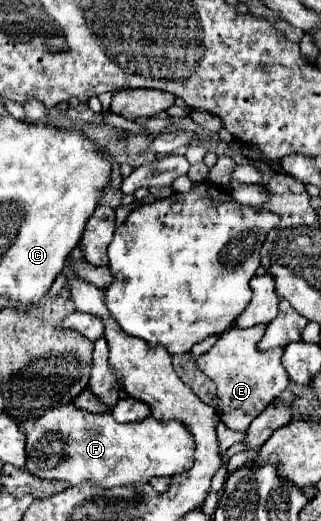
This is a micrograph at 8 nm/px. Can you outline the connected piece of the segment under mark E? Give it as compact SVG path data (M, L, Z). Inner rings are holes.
M255 325L249 329L231 329L221 335L221 339L211 347L211 351L197 357L197 367L217 385L217 409L221 421L231 427L245 431L251 421L287 387L287 371L283 371L283 347L271 351L259 351L257 343L265 333L265 325Z

